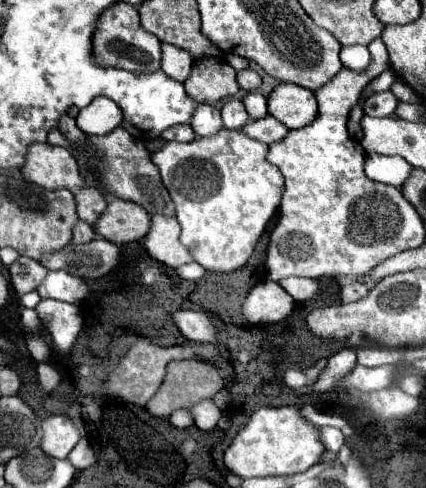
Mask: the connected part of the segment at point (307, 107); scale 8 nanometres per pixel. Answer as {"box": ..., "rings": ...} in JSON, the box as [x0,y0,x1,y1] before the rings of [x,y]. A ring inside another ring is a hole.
{"box":[269,84,317,128],"rings":[[[279,84],[269,96],[269,114],[287,128],[303,128],[317,116],[317,102],[311,90],[297,84]]]}

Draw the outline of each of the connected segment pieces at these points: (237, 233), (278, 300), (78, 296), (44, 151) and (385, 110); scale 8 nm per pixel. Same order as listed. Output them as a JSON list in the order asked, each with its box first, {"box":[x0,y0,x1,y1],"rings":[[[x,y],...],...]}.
[{"box":[151,128,285,272],"rings":[[[221,128],[213,138],[195,138],[187,144],[175,140],[165,142],[161,150],[151,154],[151,160],[157,164],[161,180],[175,204],[175,216],[181,224],[181,244],[207,272],[233,272],[245,266],[267,222],[281,204],[285,190],[283,174],[277,166],[267,162],[267,150],[267,144],[247,138],[243,130]]]},{"box":[239,282,293,324],"rings":[[[261,282],[247,294],[239,316],[247,324],[277,324],[291,314],[293,306],[293,298],[279,284]]]},{"box":[37,270,87,304],"rings":[[[53,270],[47,274],[47,278],[41,282],[37,288],[41,300],[61,300],[61,302],[71,302],[79,304],[87,296],[87,284],[81,278],[75,278],[67,274],[65,270]]]},{"box":[21,142,83,192],"rings":[[[35,142],[29,146],[21,174],[27,182],[47,190],[67,188],[75,192],[83,186],[75,158],[61,146],[53,146],[49,142]]]},{"box":[363,90,399,116],"rings":[[[385,90],[385,92],[377,92],[377,94],[371,94],[363,108],[365,108],[365,114],[369,116],[391,116],[397,108],[399,100],[395,98],[395,94],[391,90]]]}]

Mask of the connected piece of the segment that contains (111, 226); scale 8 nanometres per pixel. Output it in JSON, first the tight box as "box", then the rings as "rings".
{"box":[93,198,149,246],"rings":[[[119,198],[107,202],[107,210],[93,224],[95,234],[117,246],[143,238],[147,230],[149,214],[139,204]]]}

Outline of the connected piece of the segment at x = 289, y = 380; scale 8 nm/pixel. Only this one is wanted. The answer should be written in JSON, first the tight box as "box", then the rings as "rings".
{"box":[283,368,309,388],"rings":[[[287,368],[287,372],[283,374],[283,382],[289,388],[299,388],[299,386],[309,386],[309,380],[305,378],[305,374],[299,368]]]}

